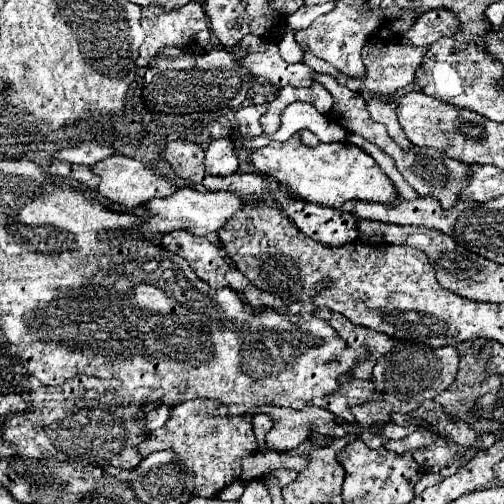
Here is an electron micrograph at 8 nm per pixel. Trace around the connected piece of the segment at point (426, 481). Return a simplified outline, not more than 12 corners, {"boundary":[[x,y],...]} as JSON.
{"boundary":[[426,472],[417,482],[415,494],[443,480],[439,474]]}

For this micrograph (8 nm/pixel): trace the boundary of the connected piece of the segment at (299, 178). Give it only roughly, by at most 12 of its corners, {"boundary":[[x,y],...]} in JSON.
{"boundary":[[299,134],[253,152],[295,196],[341,208],[399,204],[379,164],[349,142]]}

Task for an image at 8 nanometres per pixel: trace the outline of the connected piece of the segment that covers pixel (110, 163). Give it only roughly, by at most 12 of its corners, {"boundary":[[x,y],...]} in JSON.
{"boundary":[[127,156],[95,166],[99,194],[127,208],[177,188]]}

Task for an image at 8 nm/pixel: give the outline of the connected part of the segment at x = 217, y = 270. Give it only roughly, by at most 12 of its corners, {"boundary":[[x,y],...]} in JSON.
{"boundary":[[187,230],[163,242],[211,288],[227,286],[229,262],[217,244]]}

